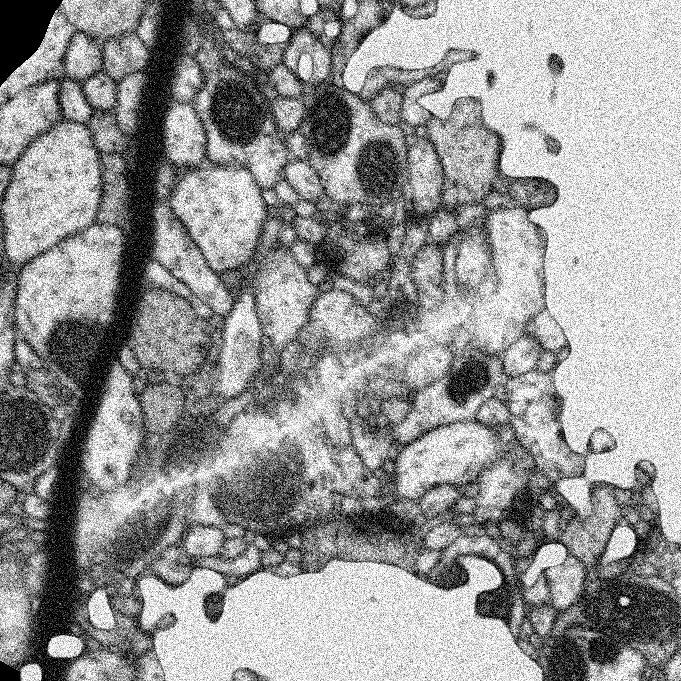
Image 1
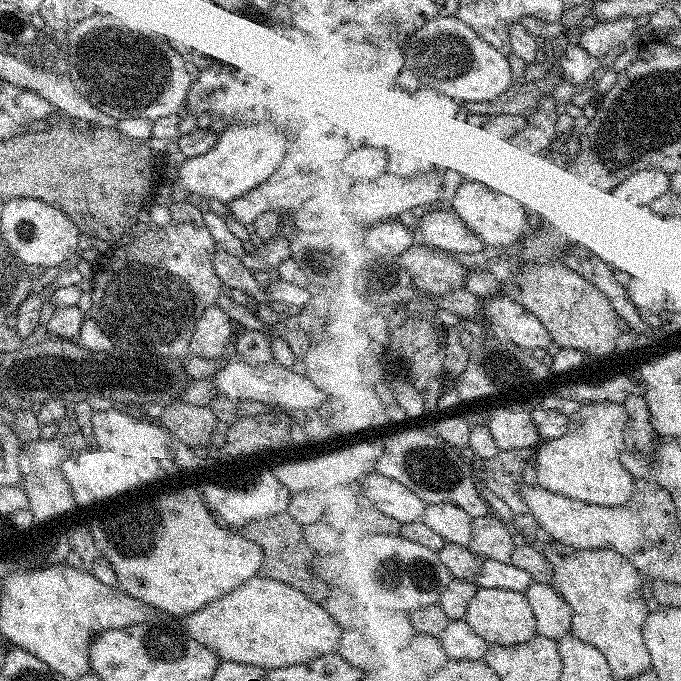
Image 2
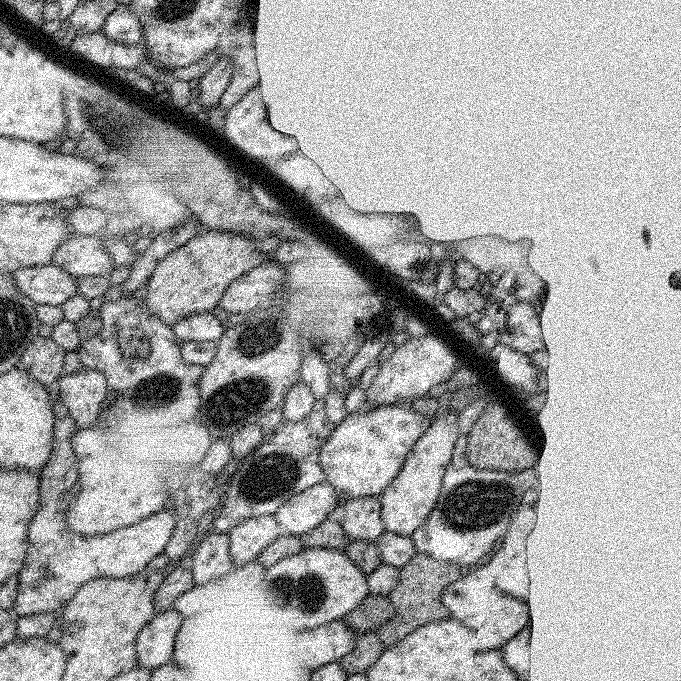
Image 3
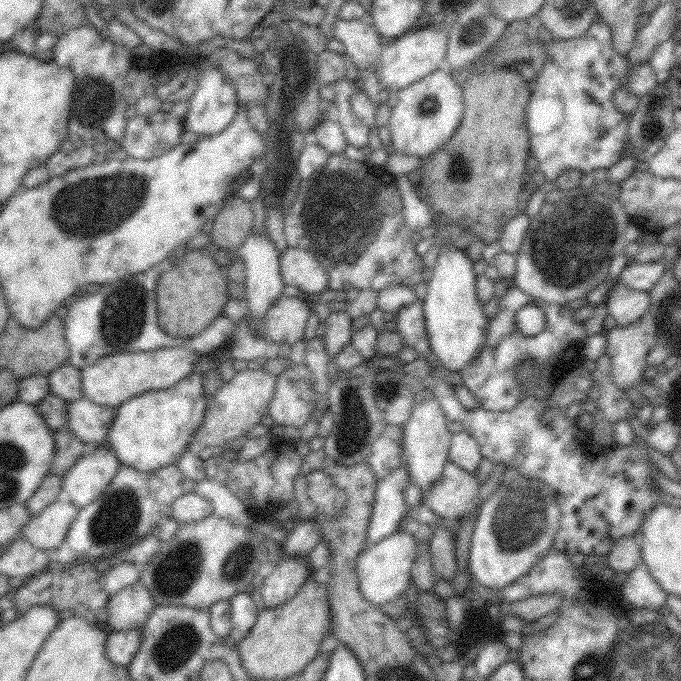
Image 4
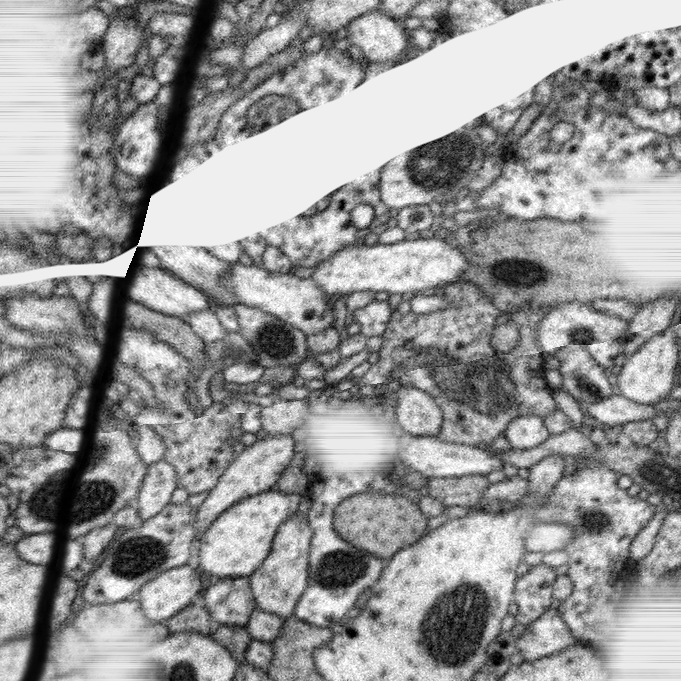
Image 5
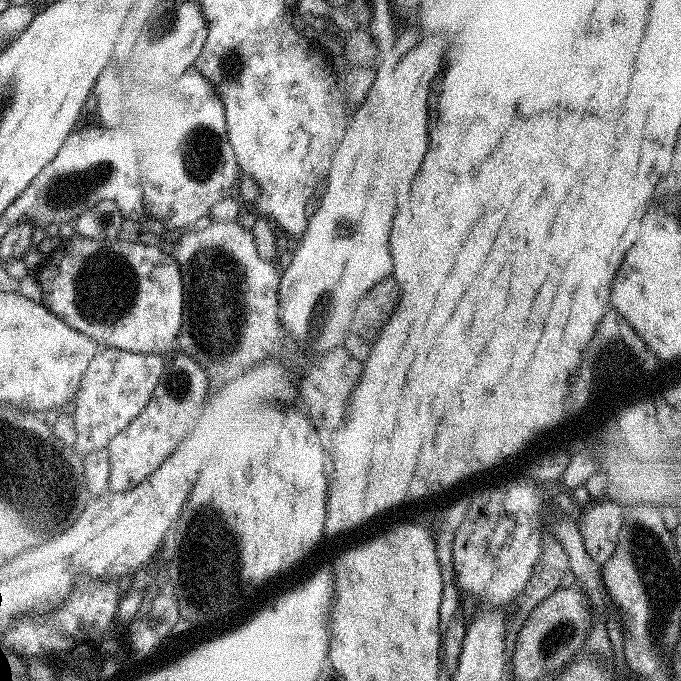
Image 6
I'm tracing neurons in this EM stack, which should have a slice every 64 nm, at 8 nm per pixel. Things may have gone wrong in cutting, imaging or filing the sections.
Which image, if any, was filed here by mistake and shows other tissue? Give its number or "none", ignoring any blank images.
6

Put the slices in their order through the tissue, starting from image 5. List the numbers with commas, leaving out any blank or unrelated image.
5, 4, 3, 2, 1

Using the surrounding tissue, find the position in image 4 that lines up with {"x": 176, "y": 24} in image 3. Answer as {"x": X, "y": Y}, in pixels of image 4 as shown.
{"x": 572, "y": 662}

